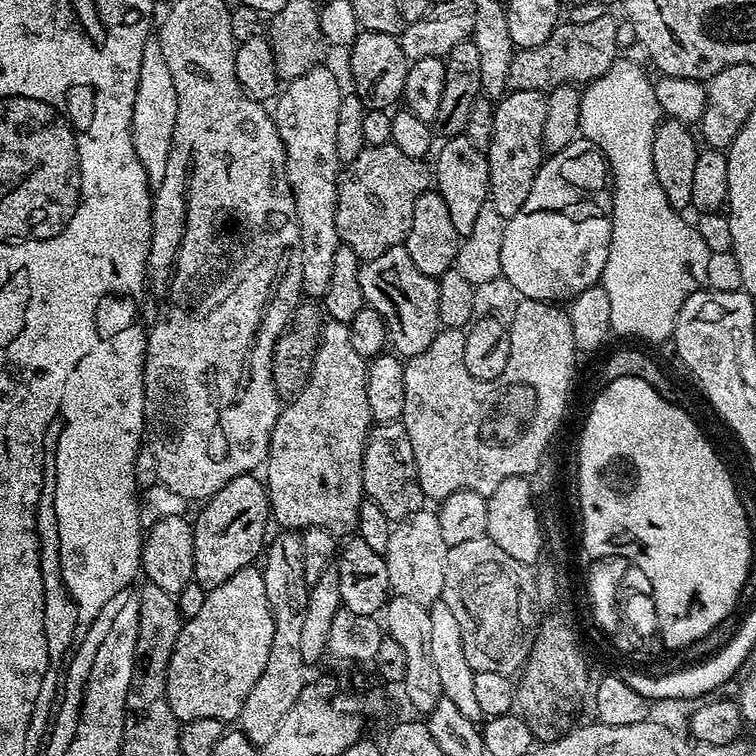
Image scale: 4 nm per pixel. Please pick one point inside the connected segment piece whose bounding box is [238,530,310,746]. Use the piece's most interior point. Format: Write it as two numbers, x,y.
280,685

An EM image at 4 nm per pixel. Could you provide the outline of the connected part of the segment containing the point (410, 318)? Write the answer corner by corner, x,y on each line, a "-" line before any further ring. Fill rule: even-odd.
403,246
386,250
386,254
378,254
378,258
367,261
360,269
360,285
365,305
378,310
382,322
386,322
393,353
404,358
422,354
422,350
434,342
442,327
438,318
438,280
422,274

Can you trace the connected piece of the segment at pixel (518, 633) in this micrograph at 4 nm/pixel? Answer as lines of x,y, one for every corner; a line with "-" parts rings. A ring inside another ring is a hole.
474,538
474,542
449,548
442,598
462,626
466,662
470,662
473,672
487,670
515,677
526,664
538,627
538,580
532,577
532,571
487,538

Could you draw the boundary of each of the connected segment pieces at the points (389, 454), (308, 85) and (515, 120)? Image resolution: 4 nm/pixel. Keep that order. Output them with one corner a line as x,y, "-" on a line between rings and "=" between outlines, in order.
400,420
389,424
376,424
368,434
362,458
365,497
373,500
388,520
403,522
408,516
421,511
426,504
425,494
420,489
417,478
414,446
410,446
410,434
406,434
406,426
=
321,66
310,70
310,74
302,74
302,78
287,81
274,100
274,119
286,154
286,174
292,184
302,242
300,291
312,302
323,301
332,277
334,250
341,246
336,225
336,186
342,171
336,153
341,95
339,78
328,66
=
538,90
509,91
495,101
494,138
490,138
490,150
486,154
490,170
488,195
494,210
506,218
522,210
530,186
534,186
534,178
546,159
542,126
546,122
547,101
547,95

